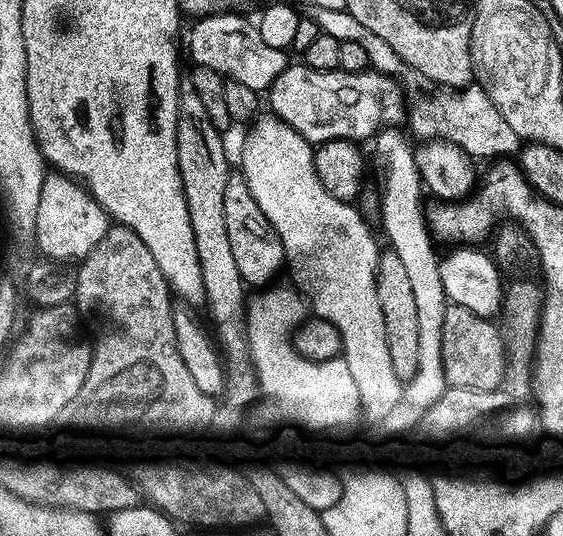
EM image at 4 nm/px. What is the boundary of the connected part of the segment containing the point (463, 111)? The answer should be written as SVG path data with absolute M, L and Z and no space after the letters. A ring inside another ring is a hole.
M472 83L467 87L451 94L444 113L435 113L434 110L416 109L412 113L412 129L420 139L447 139L453 141L469 158L510 155L519 150L522 139L514 131L510 131L510 123L502 119L498 107L486 95L481 85Z

